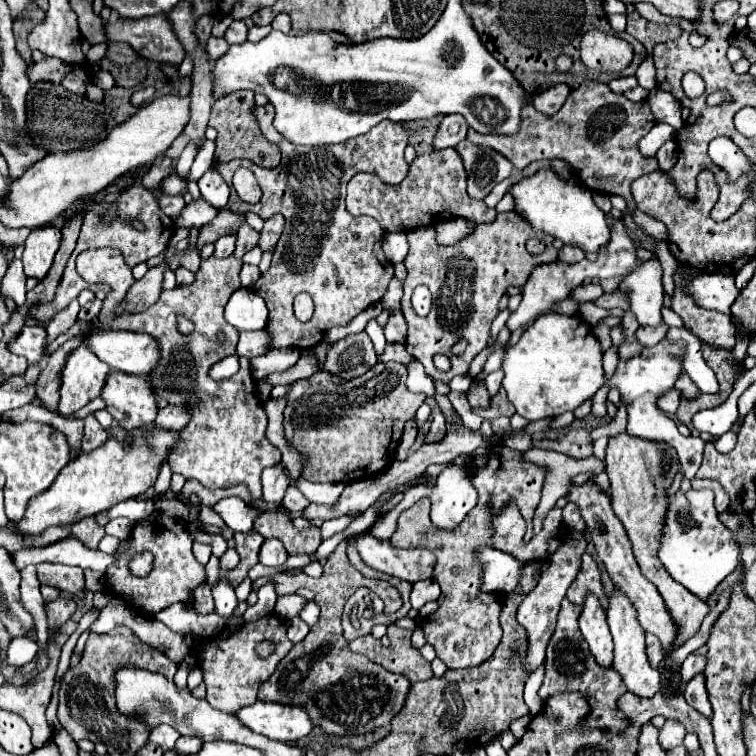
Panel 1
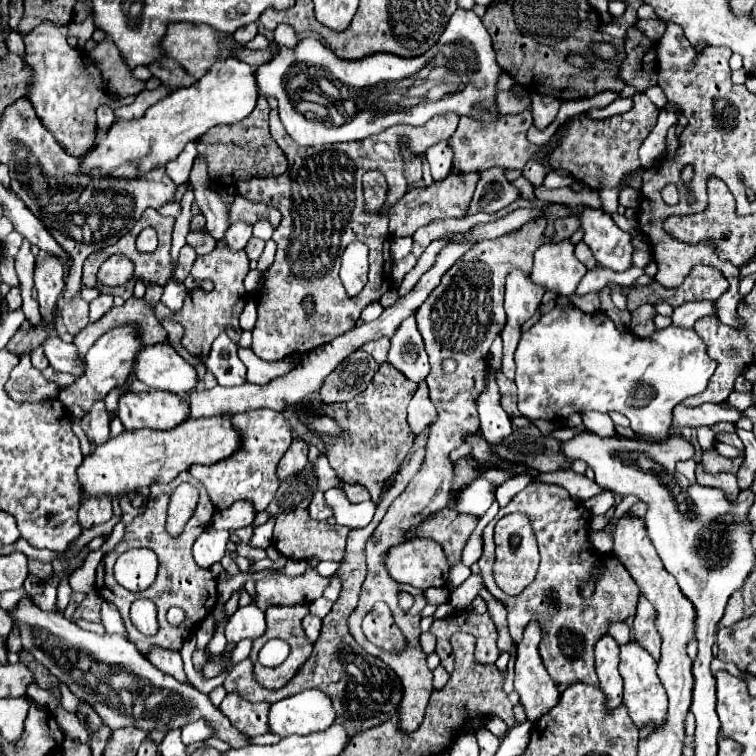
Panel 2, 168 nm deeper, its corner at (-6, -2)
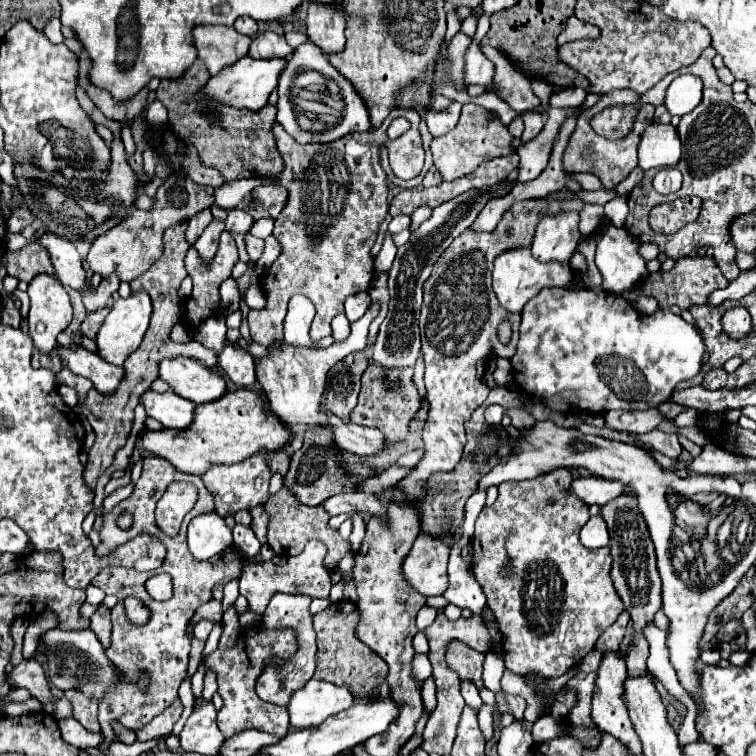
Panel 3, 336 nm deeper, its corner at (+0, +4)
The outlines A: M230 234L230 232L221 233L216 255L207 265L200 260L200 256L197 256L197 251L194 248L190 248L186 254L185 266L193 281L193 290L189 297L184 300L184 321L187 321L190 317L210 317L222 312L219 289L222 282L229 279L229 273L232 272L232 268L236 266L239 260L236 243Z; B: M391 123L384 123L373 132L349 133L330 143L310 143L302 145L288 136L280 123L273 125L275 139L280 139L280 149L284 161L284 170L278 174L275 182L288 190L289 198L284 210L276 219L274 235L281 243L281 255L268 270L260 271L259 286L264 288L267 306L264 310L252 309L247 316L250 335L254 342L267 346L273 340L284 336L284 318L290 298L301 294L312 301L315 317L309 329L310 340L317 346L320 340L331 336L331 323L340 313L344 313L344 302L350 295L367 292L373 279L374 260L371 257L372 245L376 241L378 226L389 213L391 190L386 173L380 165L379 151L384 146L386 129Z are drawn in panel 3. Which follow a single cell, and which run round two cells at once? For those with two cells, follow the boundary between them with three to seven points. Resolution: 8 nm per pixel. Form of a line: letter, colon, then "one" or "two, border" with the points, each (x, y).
A: one
B: one

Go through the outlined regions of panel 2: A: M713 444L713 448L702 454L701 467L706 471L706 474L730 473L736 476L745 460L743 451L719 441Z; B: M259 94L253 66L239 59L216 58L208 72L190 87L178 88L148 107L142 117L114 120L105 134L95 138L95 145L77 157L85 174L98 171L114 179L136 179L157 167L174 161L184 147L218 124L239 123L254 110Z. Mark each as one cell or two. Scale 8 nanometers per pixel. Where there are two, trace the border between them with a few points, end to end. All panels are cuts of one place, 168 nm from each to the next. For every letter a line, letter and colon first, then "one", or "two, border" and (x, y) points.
A: two, border (713, 447), (724, 456), (742, 456)
B: one

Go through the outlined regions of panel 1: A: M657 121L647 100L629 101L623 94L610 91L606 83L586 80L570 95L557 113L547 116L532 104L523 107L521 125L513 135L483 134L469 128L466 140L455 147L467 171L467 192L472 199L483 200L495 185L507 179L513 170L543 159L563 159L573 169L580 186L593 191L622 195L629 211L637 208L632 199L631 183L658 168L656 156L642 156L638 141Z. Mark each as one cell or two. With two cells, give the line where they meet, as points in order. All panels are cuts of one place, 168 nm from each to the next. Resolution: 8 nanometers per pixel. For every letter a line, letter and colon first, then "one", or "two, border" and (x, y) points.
A: two, border (466, 140), (499, 152), (514, 168)

